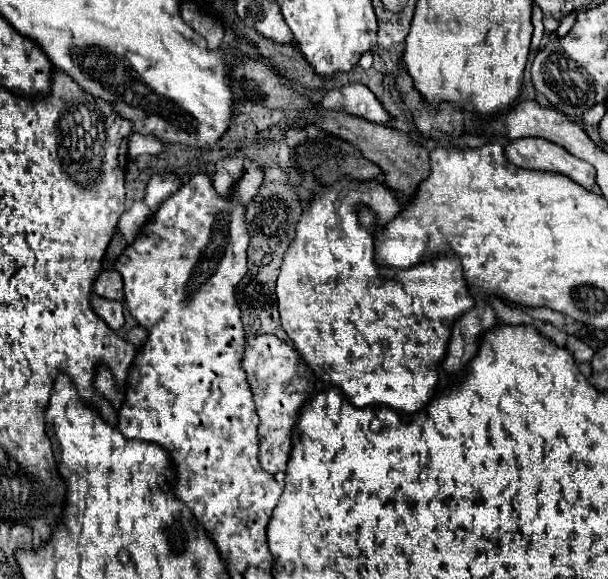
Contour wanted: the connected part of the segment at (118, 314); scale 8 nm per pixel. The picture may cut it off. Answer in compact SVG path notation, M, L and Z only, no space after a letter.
M91 295L91 309L111 327L119 329L123 325L123 303L121 301L107 301L99 295Z

